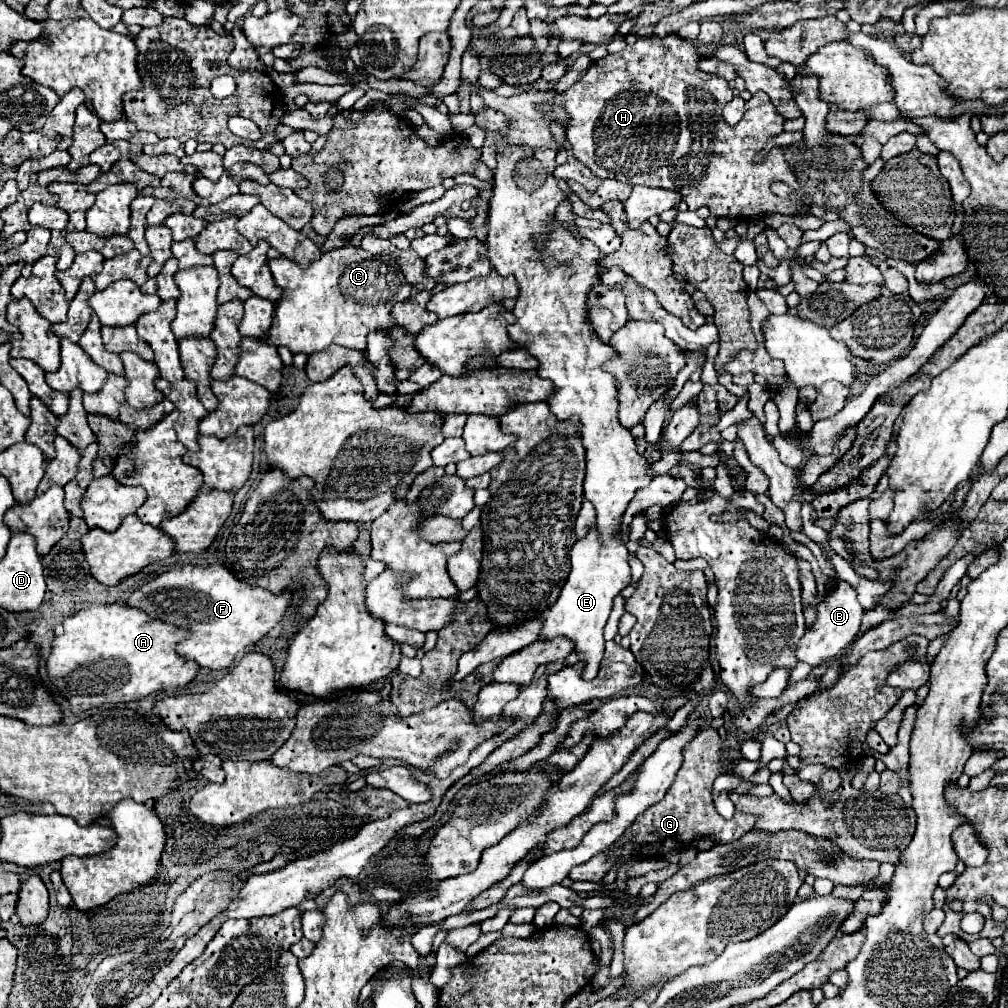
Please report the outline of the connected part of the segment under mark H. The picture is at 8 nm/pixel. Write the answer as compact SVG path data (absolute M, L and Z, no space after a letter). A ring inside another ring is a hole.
M672 34L664 38L638 38L632 46L596 60L586 74L562 94L564 110L570 116L566 122L566 138L572 156L586 164L598 178L612 178L632 186L644 184L676 190L682 194L682 200L690 210L708 206L710 214L716 218L726 216L736 222L750 222L756 216L766 216L772 212L792 216L800 214L806 208L802 200L778 198L770 190L770 184L776 180L790 186L796 182L796 176L788 168L788 162L780 150L782 146L774 146L762 162L752 160L766 148L772 136L784 132L784 118L776 112L772 102L766 102L760 108L748 110L734 128L724 124L722 109L733 98L732 89L723 78L698 70L700 58L702 56L696 52L694 44Z

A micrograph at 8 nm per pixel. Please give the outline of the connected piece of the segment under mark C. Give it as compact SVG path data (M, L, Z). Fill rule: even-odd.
M356 246L330 250L320 260L302 266L286 256L268 260L274 282L284 290L276 302L272 326L266 342L272 346L286 346L292 354L314 354L330 344L344 348L366 350L366 336L370 332L388 332L392 324L392 308L408 300L410 284L400 266L388 254L370 254Z

